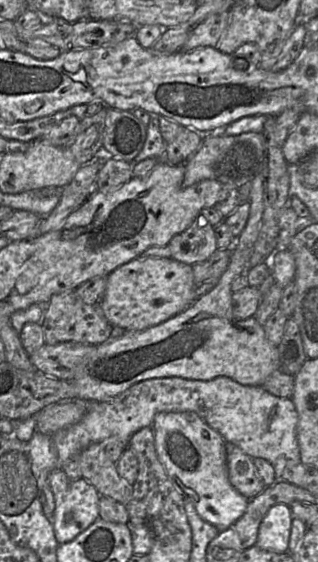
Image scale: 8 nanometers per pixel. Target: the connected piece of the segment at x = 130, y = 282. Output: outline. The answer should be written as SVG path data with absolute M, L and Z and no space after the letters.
M136 258L107 276L107 286L100 302L106 319L113 327L126 331L144 330L181 313L196 300L193 266L173 258Z

